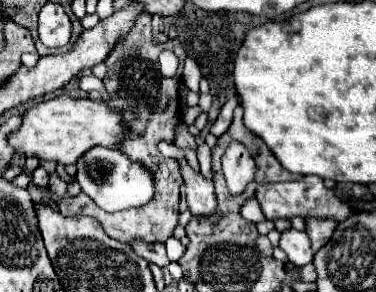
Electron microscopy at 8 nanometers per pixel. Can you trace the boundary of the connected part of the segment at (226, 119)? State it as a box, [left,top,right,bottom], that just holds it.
[210,98,238,136]

